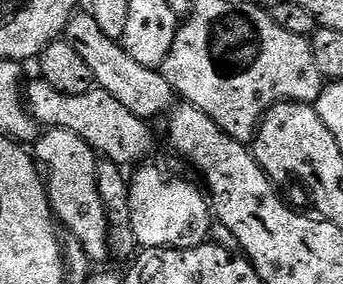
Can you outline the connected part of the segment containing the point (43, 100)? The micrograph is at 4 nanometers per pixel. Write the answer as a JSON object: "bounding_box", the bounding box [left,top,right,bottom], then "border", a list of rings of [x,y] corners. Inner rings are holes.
{"bounding_box":[26,78,152,166],"border":[[[33,78],[26,84],[26,107],[37,125],[45,129],[61,128],[70,130],[70,134],[78,134],[89,146],[92,147],[103,159],[113,160],[121,166],[139,165],[147,161],[152,152],[152,132],[149,121],[138,118],[118,102],[110,94],[99,88],[93,87],[86,94],[62,94],[54,90],[44,80]]]}

